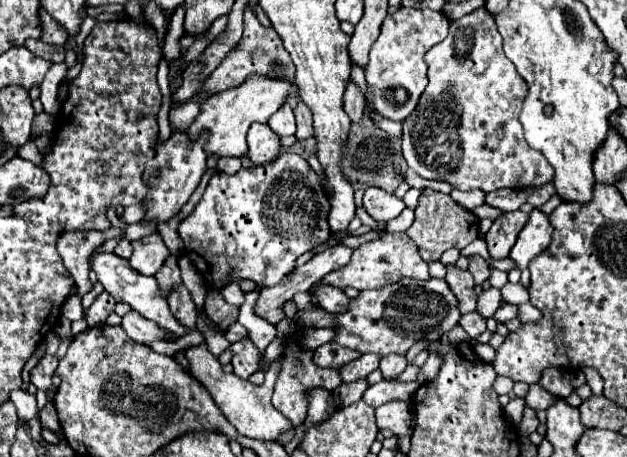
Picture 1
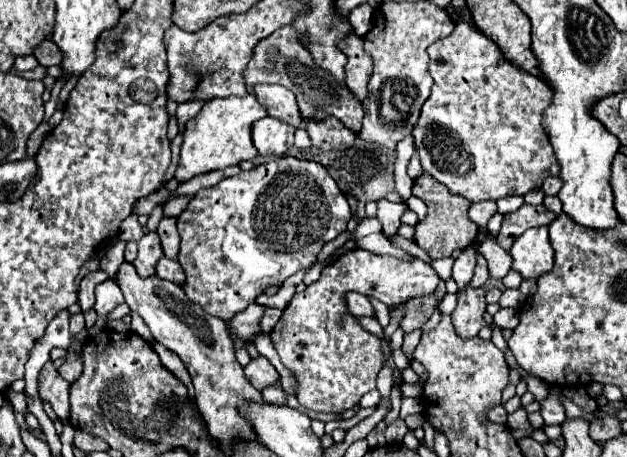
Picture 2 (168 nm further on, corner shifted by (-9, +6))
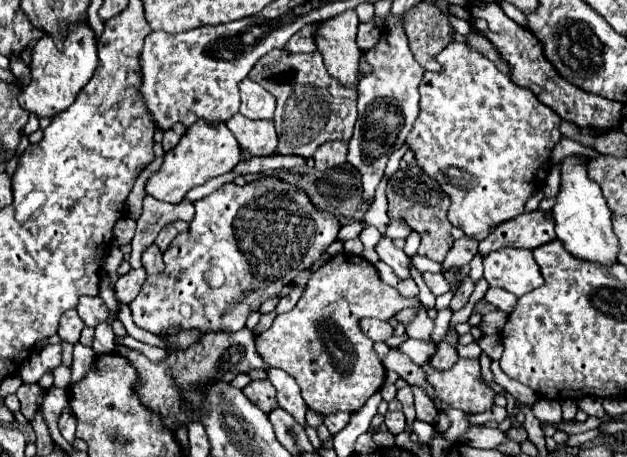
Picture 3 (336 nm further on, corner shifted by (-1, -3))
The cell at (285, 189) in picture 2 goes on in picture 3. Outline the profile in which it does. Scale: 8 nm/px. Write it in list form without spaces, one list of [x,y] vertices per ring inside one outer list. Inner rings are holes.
[[[259,178],[259,180],[253,180],[251,184],[245,184],[245,186],[237,186],[237,184],[223,184],[219,190],[215,190],[213,194],[201,198],[195,202],[195,218],[189,226],[187,232],[175,236],[175,240],[169,244],[169,248],[163,252],[163,262],[165,262],[165,270],[159,272],[157,276],[147,276],[147,280],[143,282],[143,288],[141,292],[137,294],[137,298],[129,304],[131,308],[131,314],[133,314],[133,322],[151,332],[151,334],[157,334],[157,336],[165,336],[165,334],[175,334],[179,332],[179,328],[199,328],[199,332],[237,332],[245,326],[245,320],[249,318],[249,314],[257,312],[259,306],[269,300],[269,298],[275,298],[283,286],[291,284],[291,280],[305,268],[313,266],[321,254],[327,250],[329,244],[333,244],[337,240],[337,232],[339,232],[341,224],[335,216],[327,214],[327,212],[319,212],[311,202],[309,198],[299,190],[299,188],[293,188],[277,178]]]

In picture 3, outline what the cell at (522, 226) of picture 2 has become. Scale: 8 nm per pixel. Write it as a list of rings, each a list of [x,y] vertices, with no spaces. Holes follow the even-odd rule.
[[[541,210],[525,212],[525,214],[517,216],[515,220],[507,220],[503,224],[499,224],[487,236],[487,240],[479,242],[477,252],[481,256],[487,256],[489,252],[501,250],[505,246],[535,250],[537,246],[543,246],[543,244],[555,240],[553,226],[555,226],[555,222],[551,220],[549,212],[541,212]]]

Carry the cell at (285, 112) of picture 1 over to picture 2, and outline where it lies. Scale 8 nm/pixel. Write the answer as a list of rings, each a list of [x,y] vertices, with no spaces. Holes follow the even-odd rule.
[[[255,85],[253,93],[267,107],[271,117],[293,127],[303,127],[303,119],[299,115],[299,105],[293,91],[281,85]]]

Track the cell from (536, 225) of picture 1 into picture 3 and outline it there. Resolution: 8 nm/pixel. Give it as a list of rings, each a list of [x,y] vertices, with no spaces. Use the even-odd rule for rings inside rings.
[[[503,248],[483,258],[485,280],[489,286],[503,288],[515,296],[523,296],[543,284],[537,262],[531,250]]]

